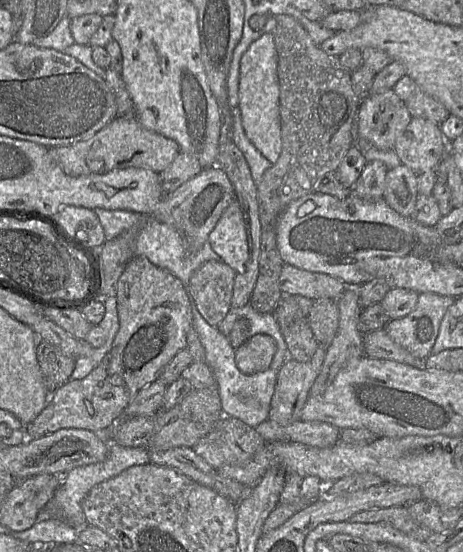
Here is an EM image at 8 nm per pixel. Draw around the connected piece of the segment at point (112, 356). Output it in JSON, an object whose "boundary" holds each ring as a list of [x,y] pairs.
{"boundary":[[[134,255],[117,282],[119,329],[111,349],[86,377],[69,380],[51,394],[41,413],[25,424],[25,437],[38,440],[61,429],[105,432],[121,420],[133,397],[156,380],[164,367],[187,346],[192,305],[186,286],[170,272]]]}

